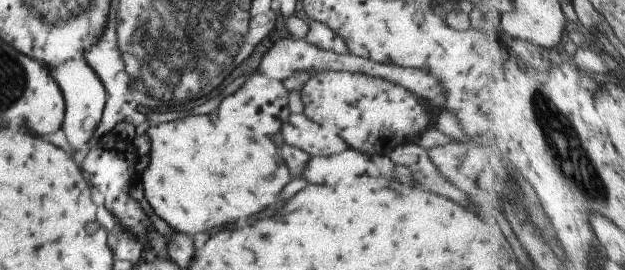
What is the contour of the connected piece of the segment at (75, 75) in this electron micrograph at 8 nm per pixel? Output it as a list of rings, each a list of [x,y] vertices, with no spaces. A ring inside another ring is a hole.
[[[84,59],[66,62],[57,68],[48,69],[48,71],[64,98],[65,115],[61,121],[60,129],[66,135],[66,141],[69,143],[72,151],[80,150],[87,153],[90,150],[92,141],[95,139],[95,127],[101,120],[106,92],[100,80]]]

